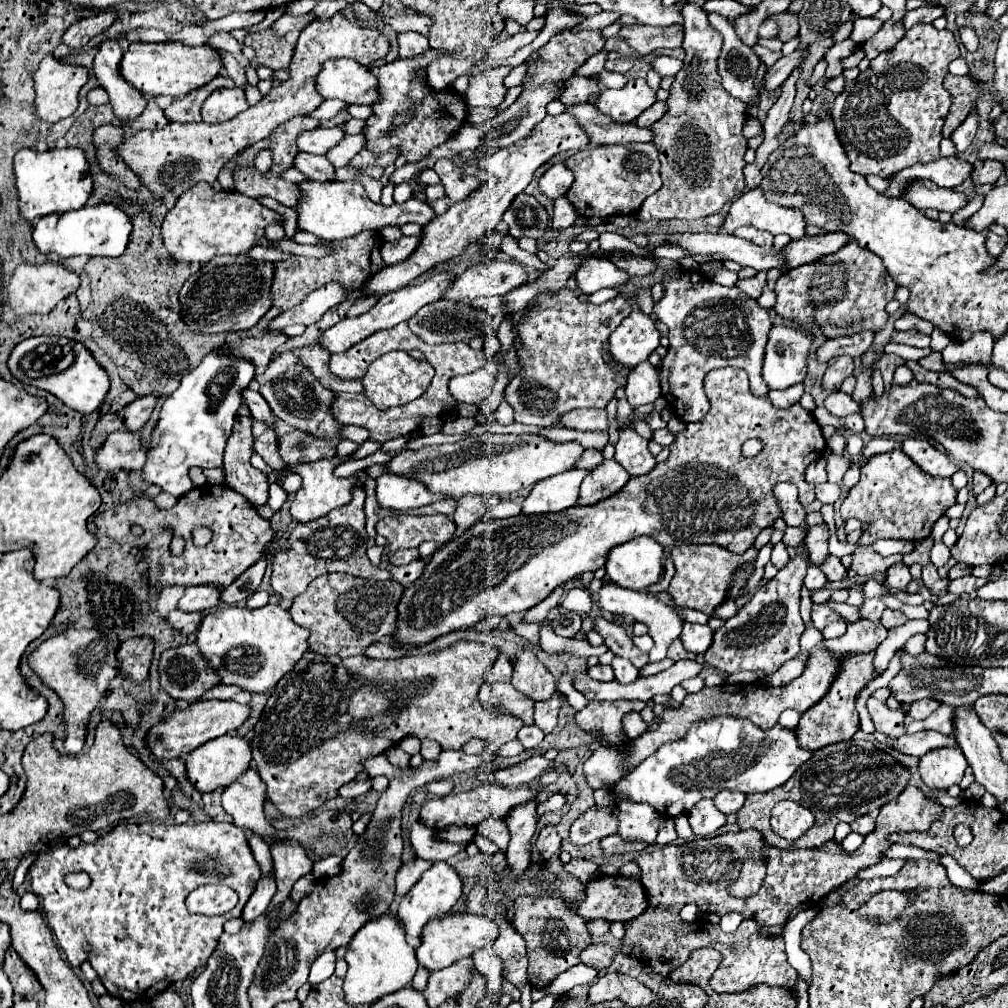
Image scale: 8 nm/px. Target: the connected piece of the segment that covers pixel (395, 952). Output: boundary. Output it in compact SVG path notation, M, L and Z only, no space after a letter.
M387 912L381 918L367 922L349 942L345 960L349 970L345 976L343 992L351 1004L373 1004L381 996L407 986L419 968L415 962L415 948L407 944L403 926L399 926L395 912Z

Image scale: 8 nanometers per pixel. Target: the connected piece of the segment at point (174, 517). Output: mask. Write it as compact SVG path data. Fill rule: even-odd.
M225 484L193 488L191 492L181 496L179 502L169 510L159 510L153 500L145 496L135 496L113 510L97 514L93 524L99 536L107 536L121 546L129 544L133 550L137 550L139 556L147 560L149 586L159 590L167 586L203 584L213 584L219 586L219 590L225 590L241 572L245 572L253 562L261 558L267 542L275 538L275 530L267 520L257 514L257 508ZM129 524L139 524L143 528L143 536L135 538L129 532ZM201 526L207 526L213 532L213 538L207 546L197 548L193 544L193 532ZM173 536L181 536L185 540L185 552L181 556L169 554L169 544Z

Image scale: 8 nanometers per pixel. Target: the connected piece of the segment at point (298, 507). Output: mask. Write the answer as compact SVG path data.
M329 458L329 460L317 460L311 464L303 464L303 466L295 466L295 472L301 472L303 478L303 486L299 488L299 492L295 494L293 502L291 502L291 518L297 522L309 522L313 518L325 516L327 512L331 512L337 506L343 506L351 500L351 488L355 484L355 478L337 478L333 474L333 468L341 462L343 458Z

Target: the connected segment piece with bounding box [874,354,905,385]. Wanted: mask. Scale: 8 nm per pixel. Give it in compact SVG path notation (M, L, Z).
M883 354L880 360L874 365L882 375L884 384L891 384L895 369L903 365L905 360L894 354Z

